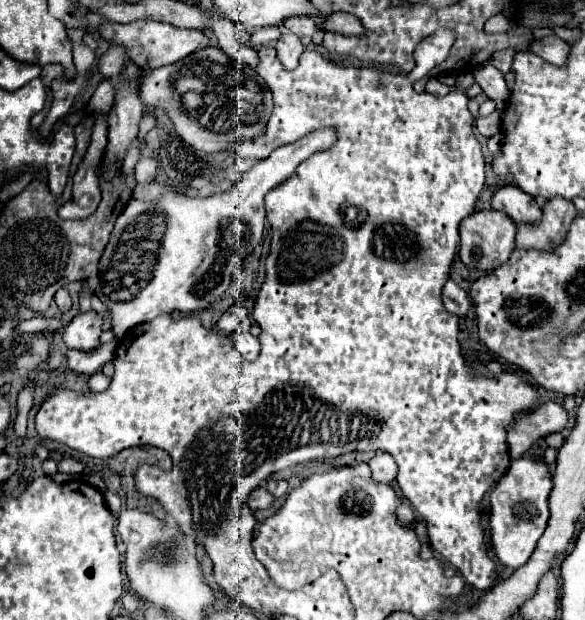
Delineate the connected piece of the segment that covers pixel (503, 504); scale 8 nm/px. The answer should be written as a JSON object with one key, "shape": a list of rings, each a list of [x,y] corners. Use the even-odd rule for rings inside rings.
{"shape":[[[519,458],[513,460],[503,480],[495,486],[491,494],[491,546],[499,558],[499,562],[507,568],[523,566],[533,554],[537,540],[541,538],[547,520],[549,520],[549,492],[553,488],[551,474],[545,462]]]}

